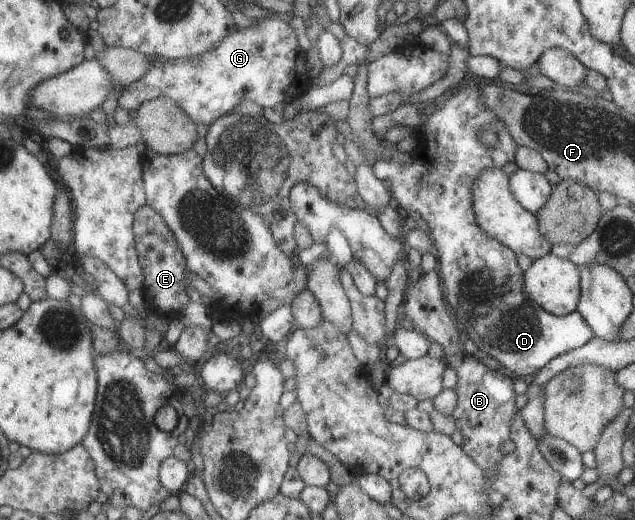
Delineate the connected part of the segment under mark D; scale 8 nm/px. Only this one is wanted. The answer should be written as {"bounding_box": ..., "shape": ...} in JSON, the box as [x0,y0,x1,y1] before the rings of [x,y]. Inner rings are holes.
{"bounding_box":[374,79,592,377],"shape":[[[471,79],[460,82],[452,90],[444,92],[439,102],[435,103],[433,112],[422,117],[422,124],[417,129],[416,147],[409,153],[411,163],[398,163],[380,159],[375,163],[374,173],[380,180],[388,179],[393,205],[403,215],[418,213],[426,222],[429,236],[433,241],[433,253],[436,256],[438,275],[442,281],[443,296],[450,307],[458,326],[463,327],[467,336],[477,345],[478,355],[496,359],[504,370],[524,377],[532,375],[544,367],[548,361],[567,351],[584,345],[592,336],[592,330],[576,311],[565,316],[555,316],[544,312],[523,291],[523,273],[517,265],[514,251],[500,245],[496,239],[490,239],[474,219],[472,211],[472,181],[484,169],[501,169],[507,162],[514,161],[516,143],[504,127],[504,123],[480,103],[481,81]],[[482,129],[492,129],[496,137],[496,145],[486,147],[478,133]]]}

